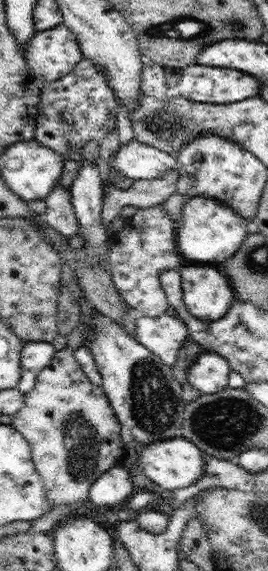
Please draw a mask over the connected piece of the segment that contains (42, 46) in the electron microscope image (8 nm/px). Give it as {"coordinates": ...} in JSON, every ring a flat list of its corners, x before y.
{"coordinates":[[64,23,45,31,35,32,33,39,27,42,24,53,27,67,33,79,36,77,37,80,41,79,45,83,58,81,59,78,66,76,83,57,75,34]]}

